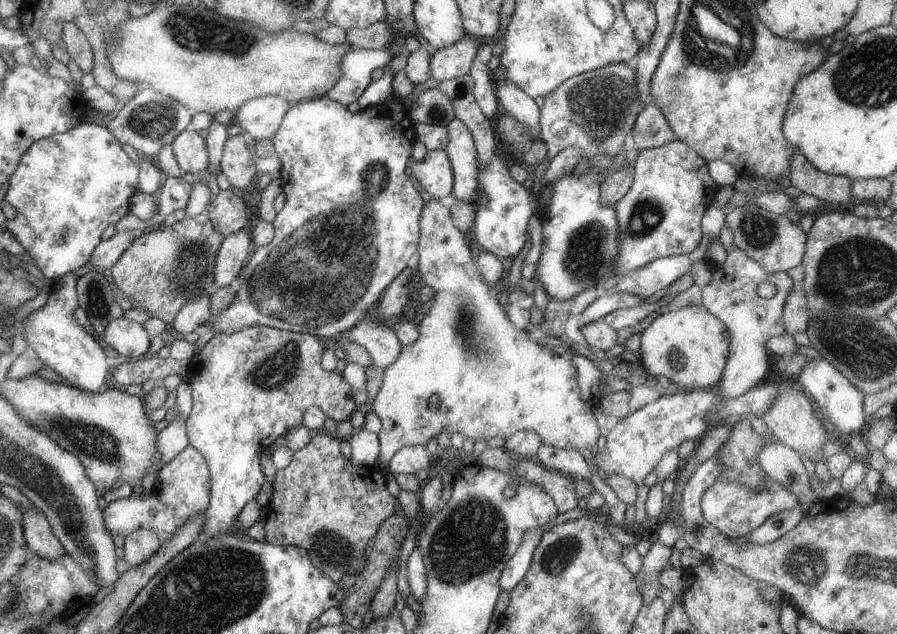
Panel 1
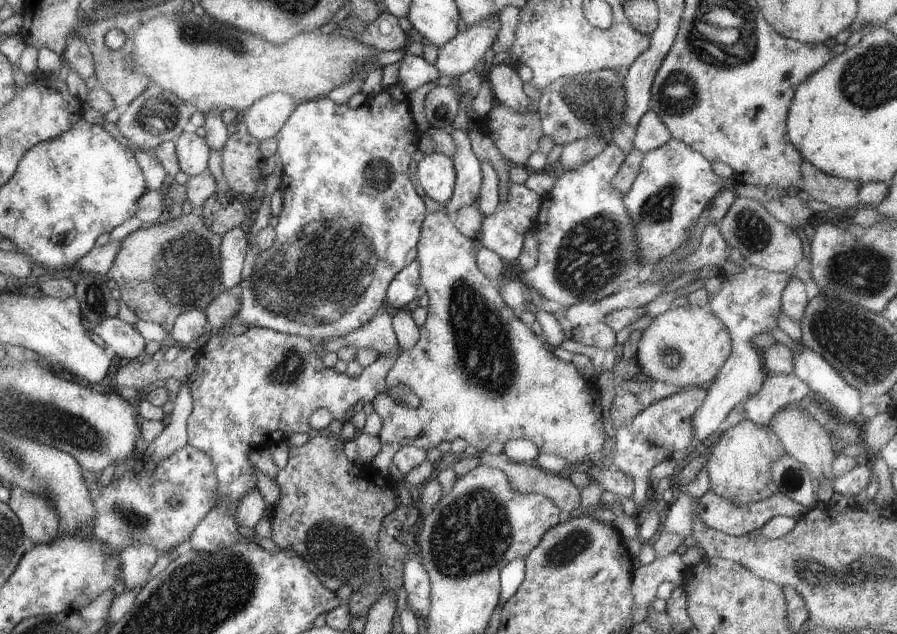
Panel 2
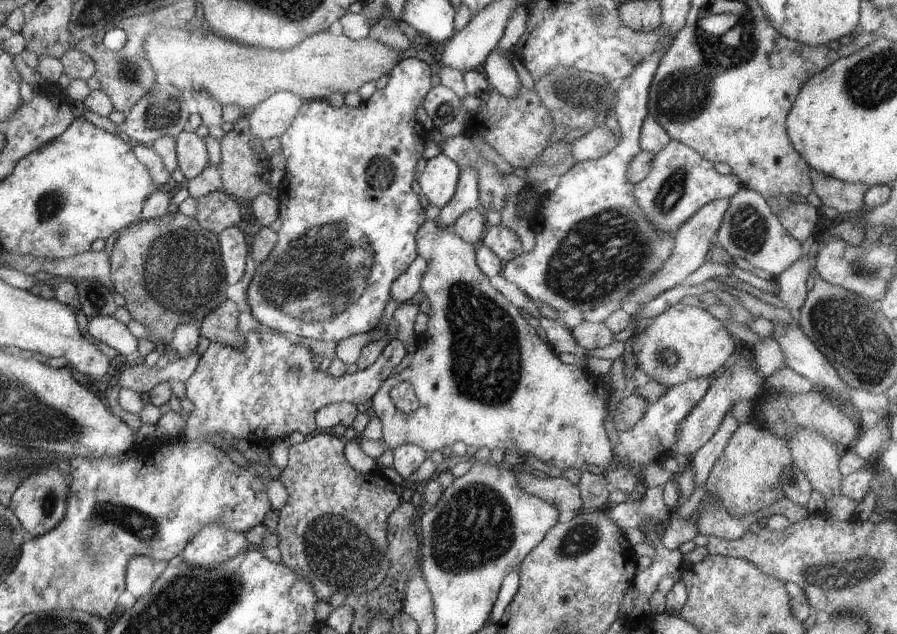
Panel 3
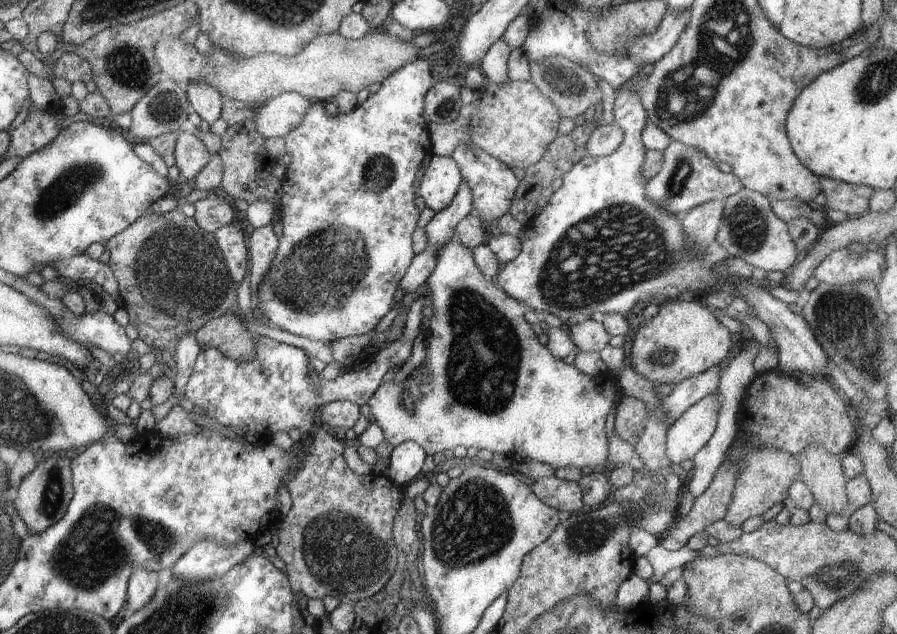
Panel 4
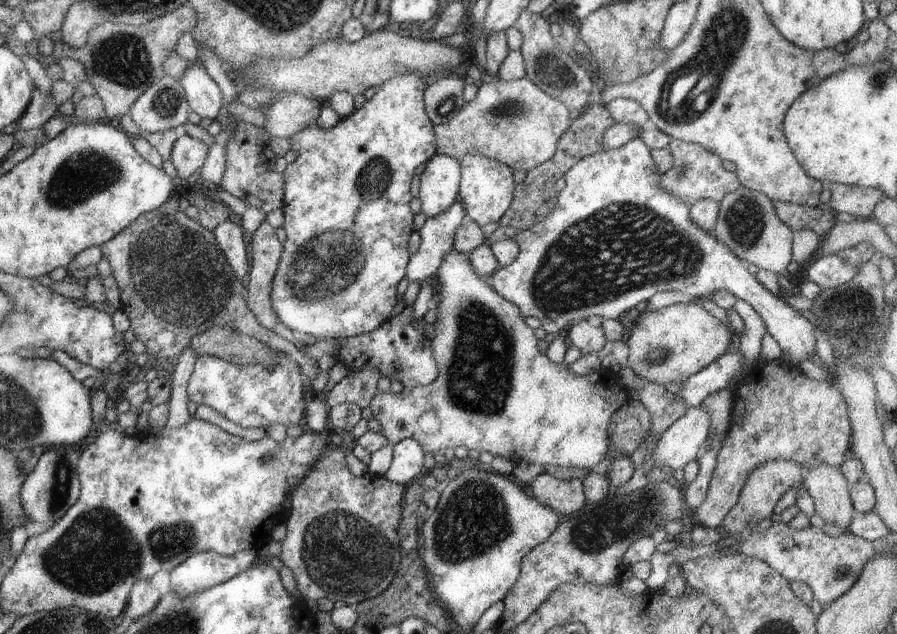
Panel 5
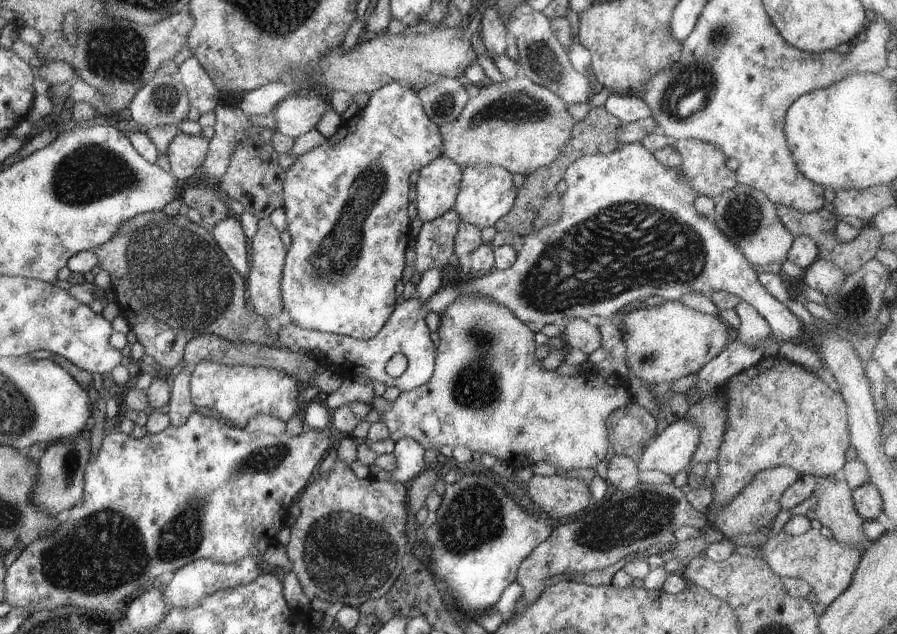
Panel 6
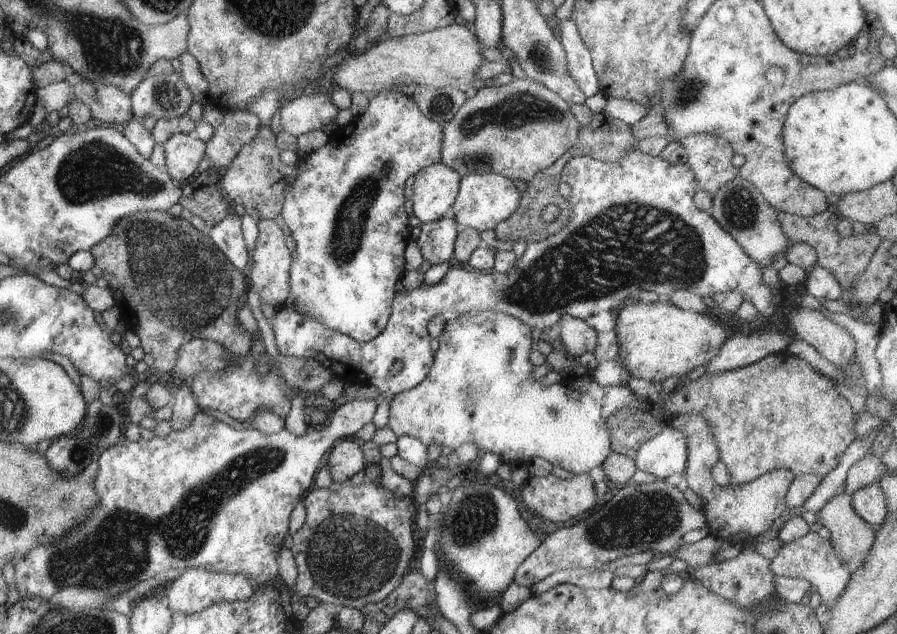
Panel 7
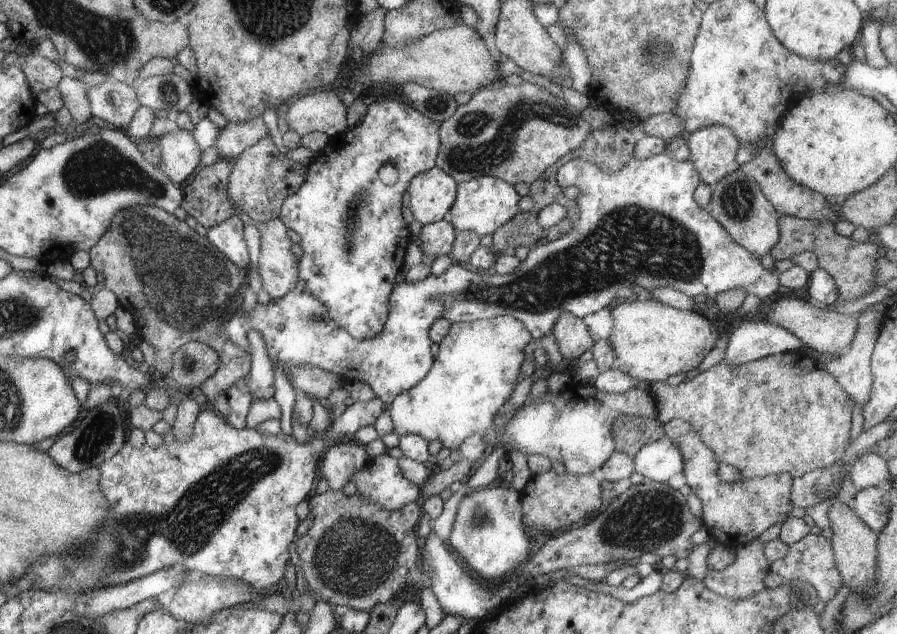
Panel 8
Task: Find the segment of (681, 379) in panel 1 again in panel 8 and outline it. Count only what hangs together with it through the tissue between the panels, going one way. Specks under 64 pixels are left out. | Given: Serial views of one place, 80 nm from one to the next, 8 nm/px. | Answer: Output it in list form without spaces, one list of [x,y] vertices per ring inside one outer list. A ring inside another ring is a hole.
[[[634,297],[623,303],[615,304],[611,309],[611,317],[613,325],[607,339],[615,354],[616,368],[634,377],[637,381],[650,384],[667,381],[670,376],[681,372],[692,375],[720,338],[716,327],[704,315],[692,310],[675,309],[653,299],[644,302]]]

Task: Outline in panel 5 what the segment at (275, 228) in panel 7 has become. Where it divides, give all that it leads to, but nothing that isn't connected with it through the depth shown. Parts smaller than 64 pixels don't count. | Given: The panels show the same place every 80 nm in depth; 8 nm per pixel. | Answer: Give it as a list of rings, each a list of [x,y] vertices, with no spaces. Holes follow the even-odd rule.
[[[264,221],[252,235],[252,242],[248,244],[248,248],[252,251],[252,260],[249,262],[250,268],[245,279],[248,288],[248,296],[246,296],[245,300],[248,308],[256,315],[258,322],[262,326],[276,331],[276,326],[280,320],[276,310],[273,310],[271,290],[279,262],[281,261],[283,244],[278,241],[276,229],[268,221]]]

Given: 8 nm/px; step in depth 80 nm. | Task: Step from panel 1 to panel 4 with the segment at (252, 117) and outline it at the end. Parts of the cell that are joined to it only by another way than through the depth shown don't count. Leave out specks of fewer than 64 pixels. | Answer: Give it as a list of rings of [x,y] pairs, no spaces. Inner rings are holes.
[[[294,91],[280,93],[256,108],[256,130],[269,141],[282,140],[303,121],[313,103]]]

